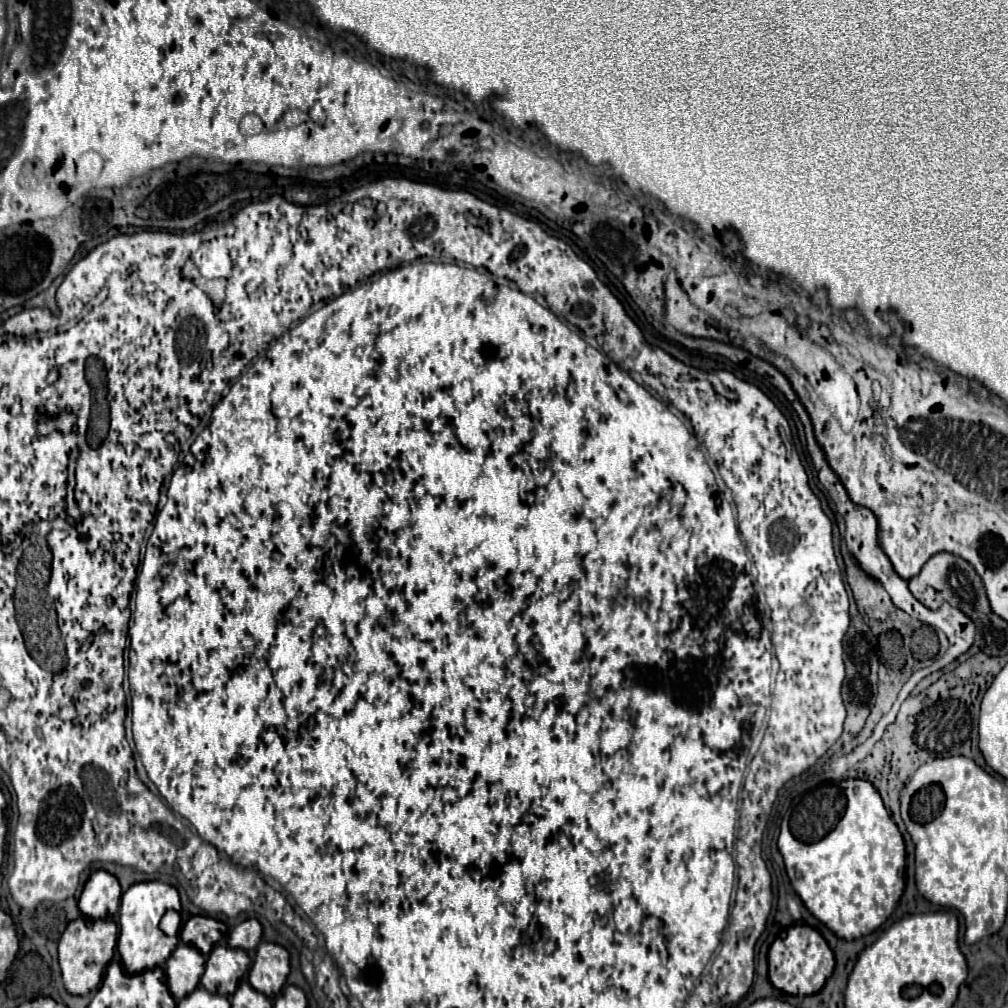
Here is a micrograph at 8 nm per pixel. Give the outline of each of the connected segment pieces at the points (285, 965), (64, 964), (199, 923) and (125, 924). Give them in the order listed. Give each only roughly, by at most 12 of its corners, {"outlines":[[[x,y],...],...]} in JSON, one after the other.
{"outlines":[[[261,942],[249,982],[267,998],[283,990],[289,952]],[[81,916],[59,940],[69,994],[99,988],[115,954],[115,920]],[[193,916],[181,940],[209,954],[227,926],[215,918]],[[133,884],[121,896],[117,952],[129,972],[163,966],[179,938],[163,934],[179,892]]]}

